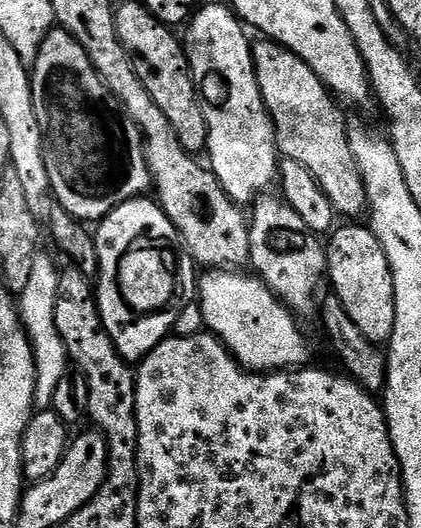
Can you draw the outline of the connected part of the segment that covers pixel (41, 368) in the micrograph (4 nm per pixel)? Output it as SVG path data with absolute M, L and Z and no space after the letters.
M43 252L36 253L32 272L28 282L25 283L25 292L21 292L17 296L19 318L23 321L27 337L31 339L31 351L35 357L35 405L39 408L47 408L54 403L57 384L61 384L61 376L66 374L69 369L67 349L57 332L57 284L60 273L60 267L55 267L55 262L49 255L43 254Z

